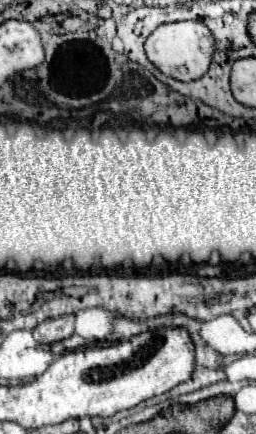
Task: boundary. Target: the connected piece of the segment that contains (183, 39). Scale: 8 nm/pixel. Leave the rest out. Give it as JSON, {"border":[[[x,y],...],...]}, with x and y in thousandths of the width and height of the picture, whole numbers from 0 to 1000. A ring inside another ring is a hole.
{"border":[[[699,48],[699,53],[621,58],[566,94],[566,122],[582,141],[629,168],[684,177],[699,187],[762,187],[793,177],[824,150],[832,118],[840,118],[832,76],[785,48]]]}

